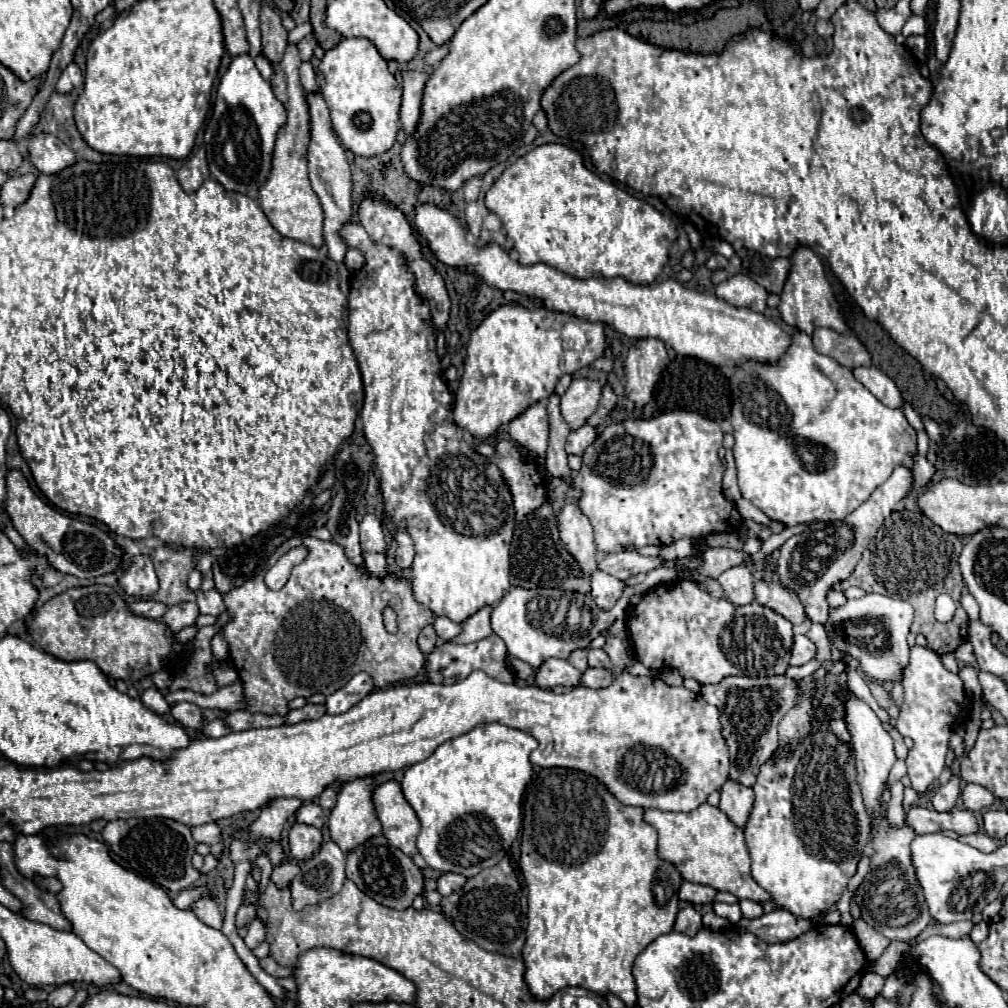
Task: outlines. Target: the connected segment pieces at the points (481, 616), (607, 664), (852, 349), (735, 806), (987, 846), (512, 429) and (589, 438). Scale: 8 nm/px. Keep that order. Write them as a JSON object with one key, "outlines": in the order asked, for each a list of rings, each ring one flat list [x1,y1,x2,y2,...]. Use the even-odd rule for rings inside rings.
{"outlines":[[[484,606,476,614,472,614,470,618,466,618,462,622,462,634,454,642,468,644,468,642,478,642,478,640,490,636,492,634,490,612,492,612,492,606]],[[588,650,588,666,612,670,612,662,604,650]],[[816,328,812,342,820,354,834,358,840,366,846,366,850,370,858,366,872,366,868,350,854,334,840,334,830,328]],[[728,778,720,792,720,810,736,824,742,828,742,824,746,824,746,816,750,814,750,808,754,804,754,790,740,784,734,778]],[[978,832,978,836,960,836,958,840,964,842,964,844,970,844,974,848,978,848,984,854,992,854,992,852,996,852,1000,848,1000,845,1007,843,1005,839,996,841,994,838,986,836,984,832]],[[536,402,518,414,508,424,508,434,516,444,544,456,548,446,548,412,544,402]],[[582,426,574,432,570,432,568,442,566,442,566,452,580,456,586,450,586,446,590,446,594,442,594,436,596,436,596,430,592,426]]]}

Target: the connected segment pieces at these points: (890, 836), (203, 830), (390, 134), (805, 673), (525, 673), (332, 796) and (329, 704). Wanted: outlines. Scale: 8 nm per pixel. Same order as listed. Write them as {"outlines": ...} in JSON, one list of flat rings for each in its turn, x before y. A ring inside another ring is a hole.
{"outlines":[[[878,820,878,830,872,838,876,850,872,856,872,872,868,872,866,880,858,888,862,918,890,940,912,940,928,924,932,924,930,914,926,912,922,888,910,864,910,842,914,836,916,832,910,826,894,830,886,820]],[[202,824,202,826,192,826,192,836,196,842,206,842,212,846,212,854,218,858,222,852,222,838,220,838,220,828,218,824]],[[344,38,328,50,320,62,320,92,328,104,332,128,342,144,356,156,378,156,388,152,398,134,402,86,390,74,386,60,366,38]],[[814,658,814,660,810,660,808,664,804,664,804,666,798,666,798,668,788,668,788,676,794,676,794,680,802,680,802,678,808,678,808,676,812,676,818,668,820,668,822,664]],[[506,656,506,664,510,666,510,668,514,668,514,676,516,678,522,678,522,680,528,680,532,674,534,674,534,670,532,670,532,666,530,664,526,664,526,662,522,662,522,660,518,660,518,658,512,658,512,656]],[[328,786,328,788,318,796,318,804,320,804,324,810,332,810,334,804,336,804,336,792]],[[358,672,346,686,336,690,332,696,326,698,326,708,328,714,344,714,348,712,354,704,358,704,366,694,374,690,374,682,370,674]]]}

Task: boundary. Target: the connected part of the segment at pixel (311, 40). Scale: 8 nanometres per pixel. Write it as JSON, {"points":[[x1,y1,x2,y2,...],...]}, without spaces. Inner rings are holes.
{"points":[[312,33,308,34,296,46,298,46,298,52,300,52,300,58,302,60,311,60,314,49,318,45],[304,56,308,56,308,58,304,58]]}

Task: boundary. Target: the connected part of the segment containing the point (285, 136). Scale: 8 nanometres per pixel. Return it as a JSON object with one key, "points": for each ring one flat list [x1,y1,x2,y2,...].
{"points":[[288,46,286,54,280,64,274,66,274,76,272,76,272,90,276,98,284,104,288,120,286,126,280,130,278,140,276,140,276,152,272,160,272,174,270,180,260,188,258,202,272,222,272,226,286,238,292,240,302,240,314,248,324,246,322,238,322,206,318,196,314,194,310,180,308,180,308,144,310,144,310,114,308,114,308,104,304,96,304,88,300,86,298,78,298,68,300,68,300,58,296,52,296,46]]}

